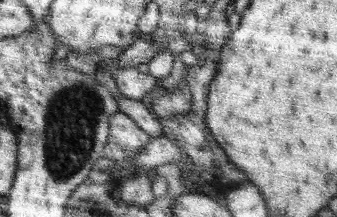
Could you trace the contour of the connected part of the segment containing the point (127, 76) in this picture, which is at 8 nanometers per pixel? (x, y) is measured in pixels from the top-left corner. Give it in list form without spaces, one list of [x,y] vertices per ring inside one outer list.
[[[123,67],[117,69],[112,78],[125,97],[141,101],[155,87],[157,77],[141,73],[138,67]]]

